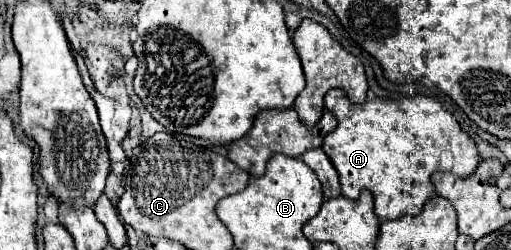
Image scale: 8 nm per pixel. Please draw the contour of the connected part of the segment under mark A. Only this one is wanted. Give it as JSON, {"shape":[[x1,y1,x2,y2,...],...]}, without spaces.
{"shape":[[331,89,325,95,325,109,337,117,337,127,325,135,321,149,339,173,341,193,349,199,357,199,361,189,369,189,375,199,375,213,381,221,419,213,425,201,435,195,431,183,435,171,467,177,479,165,475,141,459,127,457,119,431,97,375,97,357,105,349,101,343,89]]}

